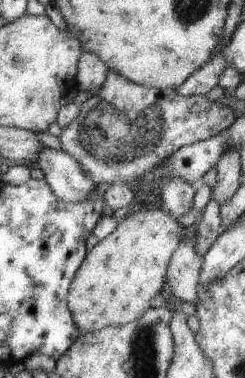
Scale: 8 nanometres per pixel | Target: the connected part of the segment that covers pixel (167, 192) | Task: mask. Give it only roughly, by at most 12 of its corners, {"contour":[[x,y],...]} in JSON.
{"contour":[[177,177],[161,183],[163,208],[176,219],[193,209],[195,188]]}

